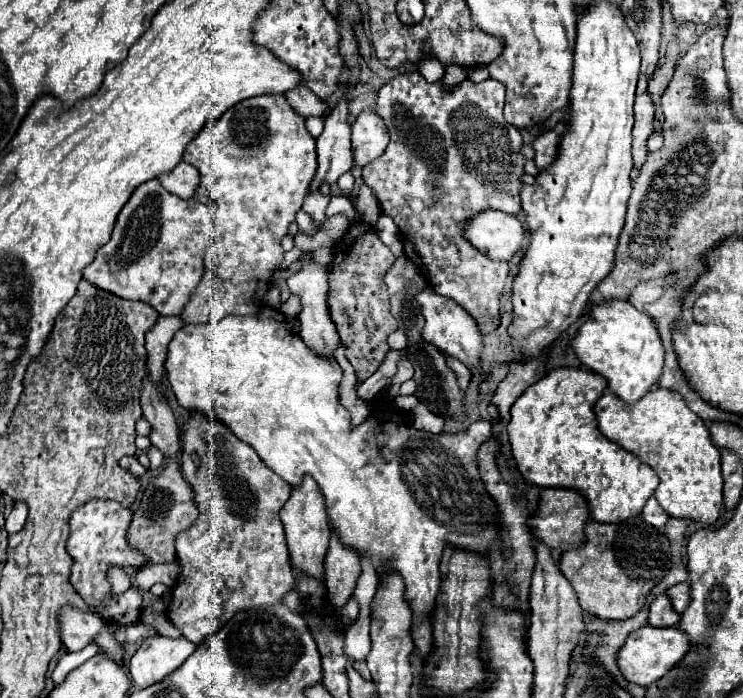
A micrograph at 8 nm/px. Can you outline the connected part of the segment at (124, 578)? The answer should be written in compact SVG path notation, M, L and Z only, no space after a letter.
M120 568L108 570L108 578L110 578L110 582L112 582L114 594L122 594L124 590L128 590L128 588L132 586L132 578L130 578L124 570L120 570Z

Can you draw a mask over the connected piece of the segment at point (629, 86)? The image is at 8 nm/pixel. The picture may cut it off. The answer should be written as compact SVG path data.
M596 2L586 6L578 20L572 88L568 96L570 116L566 120L564 134L560 134L556 160L546 170L538 172L536 182L532 186L524 184L520 190L520 204L522 212L526 214L530 242L520 260L518 274L512 286L514 314L512 324L508 326L508 336L512 348L516 348L516 352L522 354L526 360L544 354L544 350L582 316L590 292L614 268L618 238L626 216L626 202L632 194L630 170L634 162L630 152L630 132L634 126L632 104L638 72L640 50L618 6L612 6L612 2Z

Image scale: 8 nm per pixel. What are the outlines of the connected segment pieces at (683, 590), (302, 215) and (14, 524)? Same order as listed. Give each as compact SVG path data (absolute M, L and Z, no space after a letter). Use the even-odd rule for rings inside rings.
M686 582L674 584L674 586L670 586L670 588L666 590L666 594L668 594L670 602L672 602L672 608L674 608L678 614L682 614L684 606L688 606L688 584L686 584Z
M302 209L298 210L296 212L296 223L298 225L299 230L308 235L313 236L317 229L315 227L315 224L313 223L312 218L308 214L306 214Z
M16 502L14 508L12 508L12 512L10 512L10 516L6 518L6 530L8 530L10 534L20 532L22 526L26 524L26 516L28 516L26 504L24 504L24 502Z

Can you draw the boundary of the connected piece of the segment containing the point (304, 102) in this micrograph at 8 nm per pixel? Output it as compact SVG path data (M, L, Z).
M296 86L294 90L288 90L284 96L286 96L288 104L290 104L296 112L300 112L300 116L304 116L304 118L308 118L308 116L322 116L324 110L326 110L326 104L320 102L320 100L318 100L308 88L304 88L304 86Z

